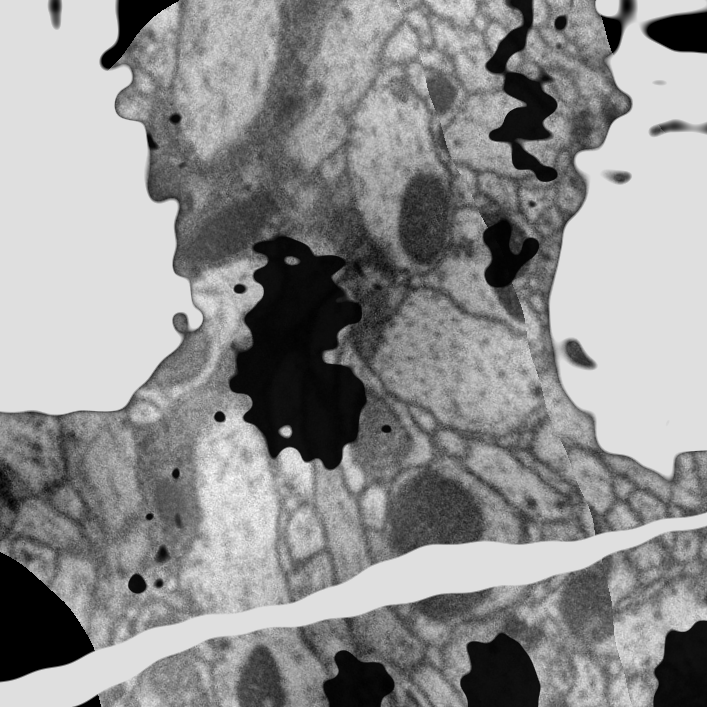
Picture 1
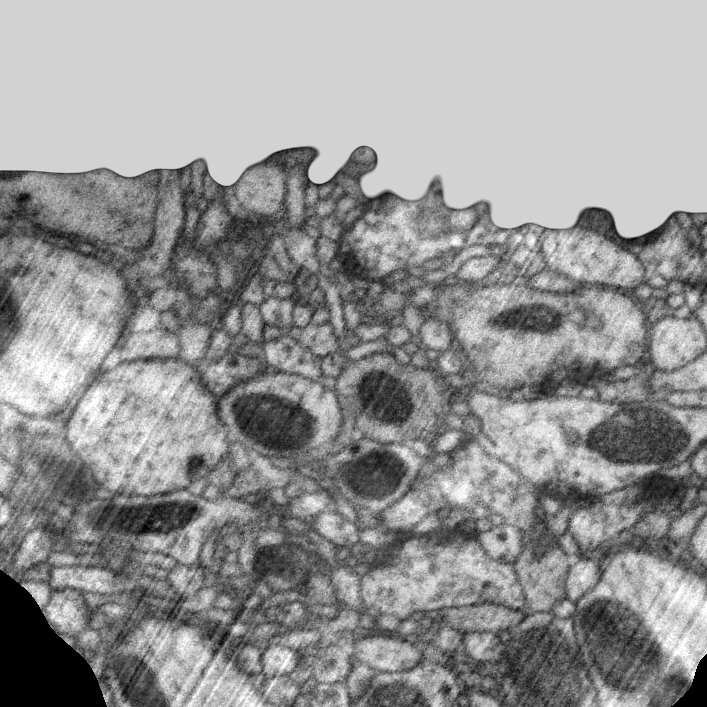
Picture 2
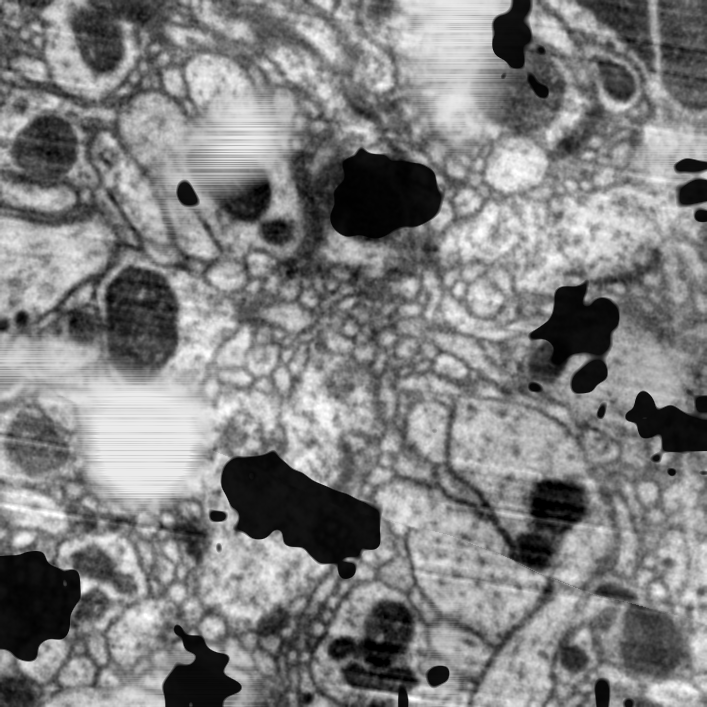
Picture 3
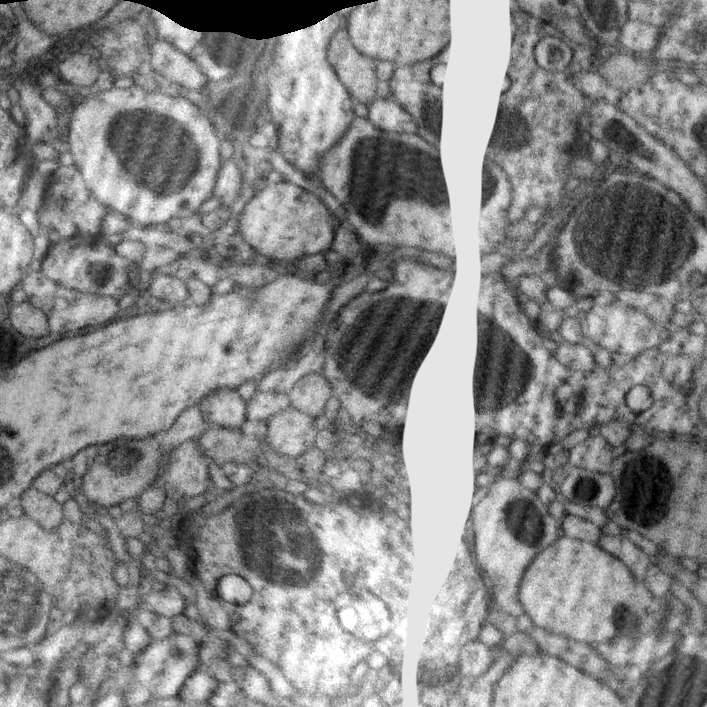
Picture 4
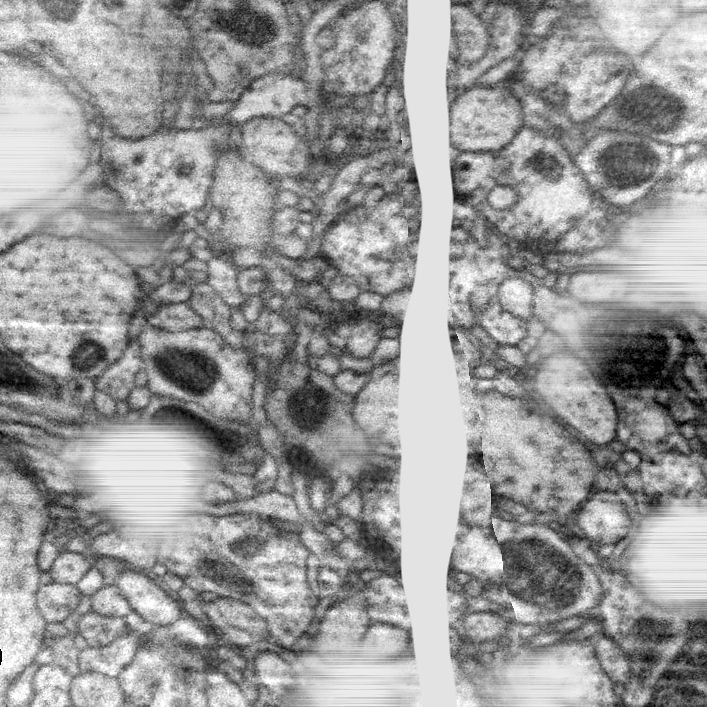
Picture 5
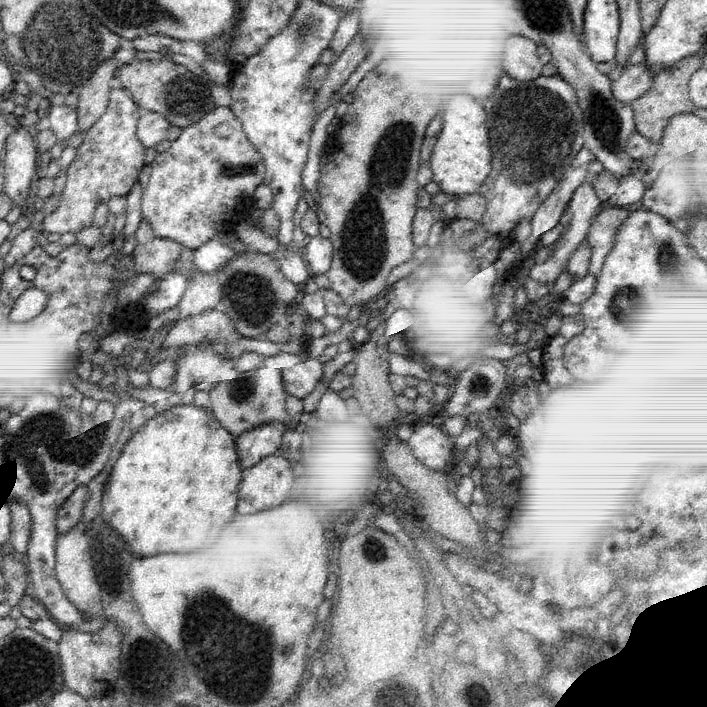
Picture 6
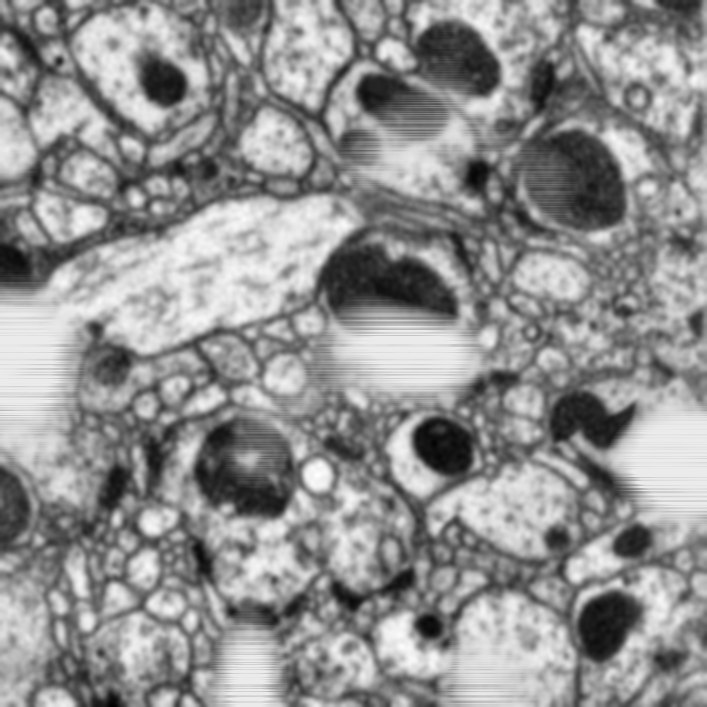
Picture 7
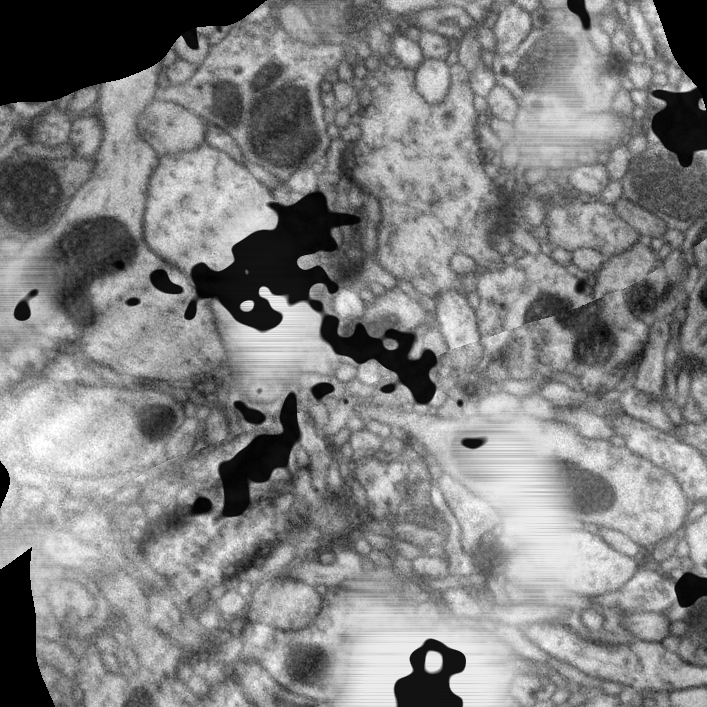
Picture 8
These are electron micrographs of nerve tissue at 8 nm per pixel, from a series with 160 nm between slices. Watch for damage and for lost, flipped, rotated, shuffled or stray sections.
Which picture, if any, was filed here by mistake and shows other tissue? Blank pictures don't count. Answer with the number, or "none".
1

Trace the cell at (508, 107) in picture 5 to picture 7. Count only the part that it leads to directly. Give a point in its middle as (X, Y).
(551, 276)

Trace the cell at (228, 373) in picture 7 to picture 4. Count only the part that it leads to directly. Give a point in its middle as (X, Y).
(225, 409)

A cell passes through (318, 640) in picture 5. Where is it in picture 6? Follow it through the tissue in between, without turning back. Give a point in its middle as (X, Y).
(165, 87)

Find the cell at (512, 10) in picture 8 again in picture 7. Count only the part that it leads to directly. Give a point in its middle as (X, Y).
(149, 653)

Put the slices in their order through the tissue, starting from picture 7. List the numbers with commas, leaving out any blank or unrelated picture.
7, 4, 3, 8, 6, 2, 5

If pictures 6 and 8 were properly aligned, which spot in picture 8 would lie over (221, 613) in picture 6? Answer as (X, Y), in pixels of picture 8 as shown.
(90, 265)

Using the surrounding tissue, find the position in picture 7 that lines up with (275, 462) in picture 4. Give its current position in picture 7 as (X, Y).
(270, 393)

